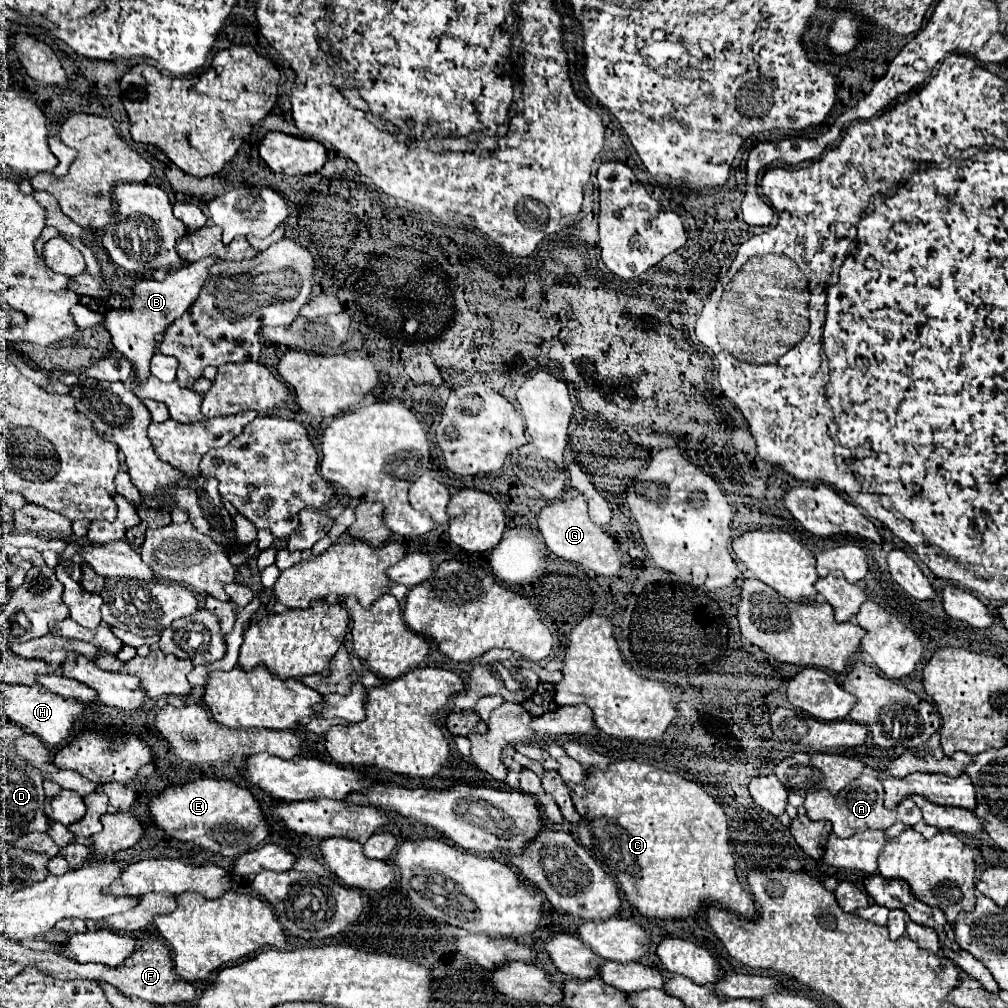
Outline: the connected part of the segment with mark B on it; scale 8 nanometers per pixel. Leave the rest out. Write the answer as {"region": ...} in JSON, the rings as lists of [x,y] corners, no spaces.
{"region":[[[208,256],[198,262],[190,262],[172,274],[166,274],[162,280],[144,280],[136,284],[134,304],[130,308],[106,312],[104,326],[112,334],[112,344],[128,362],[134,364],[134,372],[140,382],[148,380],[150,376],[148,362],[158,352],[158,336],[164,334],[164,328],[168,328],[174,322],[174,318],[180,318],[196,302],[200,288],[208,280],[210,266],[216,262],[216,256]]]}

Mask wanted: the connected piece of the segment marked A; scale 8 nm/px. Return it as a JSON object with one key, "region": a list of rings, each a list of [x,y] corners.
{"region":[[[862,774],[852,784],[848,784],[848,790],[840,790],[838,794],[830,794],[828,790],[808,792],[804,806],[806,806],[806,814],[810,820],[830,820],[832,832],[838,838],[848,838],[864,830],[886,830],[894,822],[904,822],[908,826],[914,826],[916,822],[922,820],[920,808],[910,798],[900,802],[896,810],[886,810],[882,804],[882,794],[884,794],[882,782],[872,774]]]}

